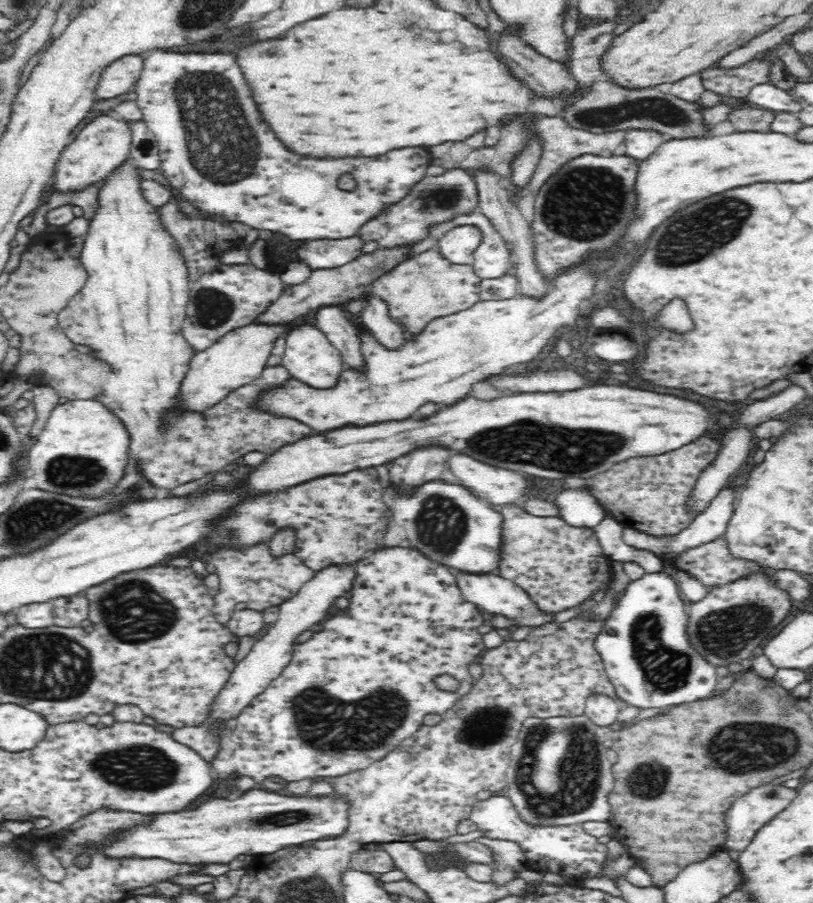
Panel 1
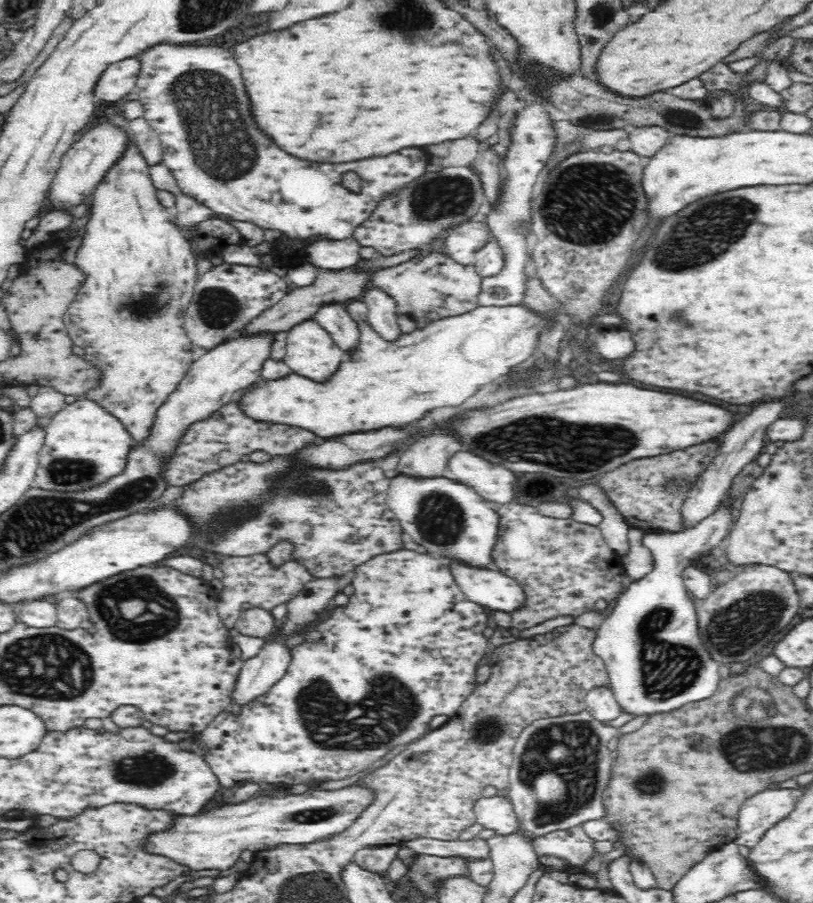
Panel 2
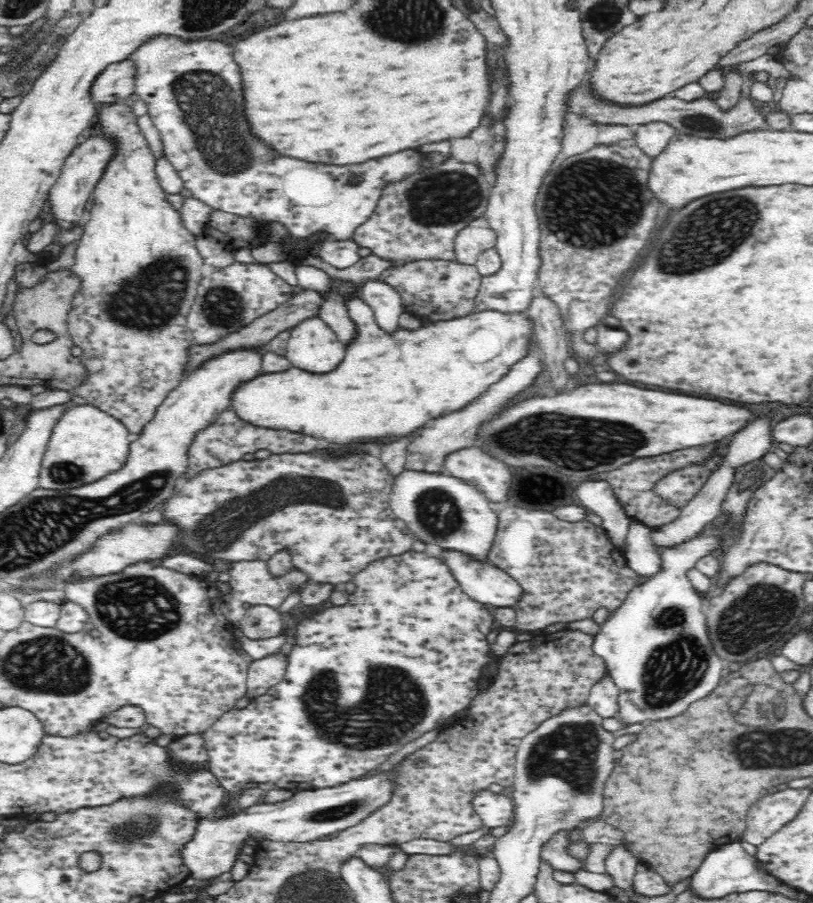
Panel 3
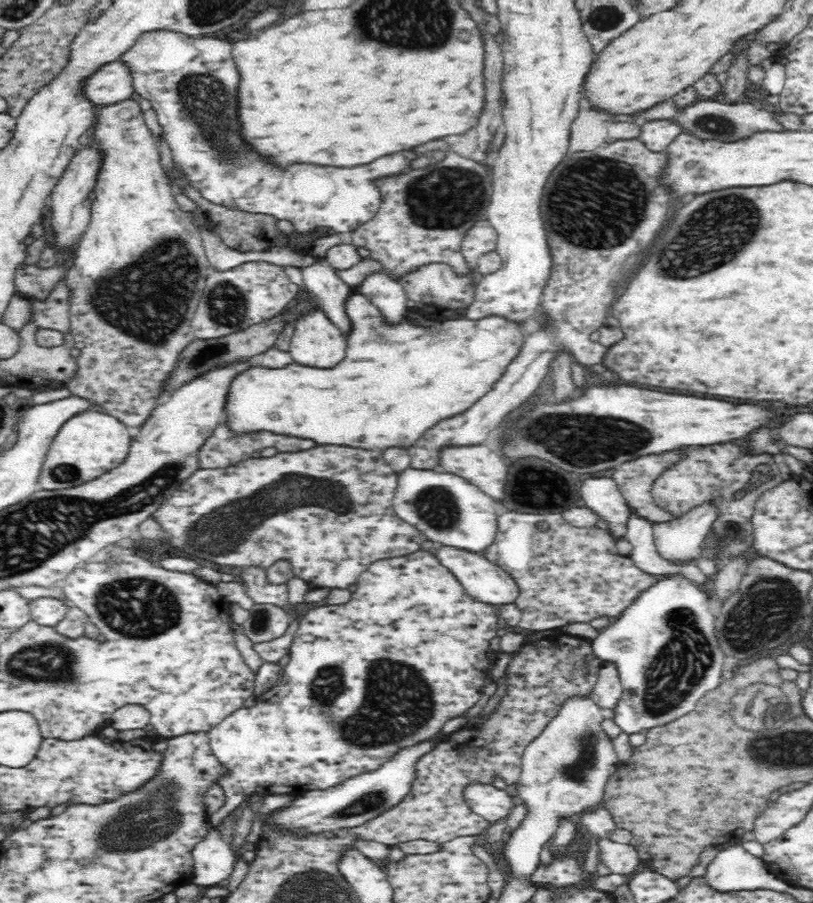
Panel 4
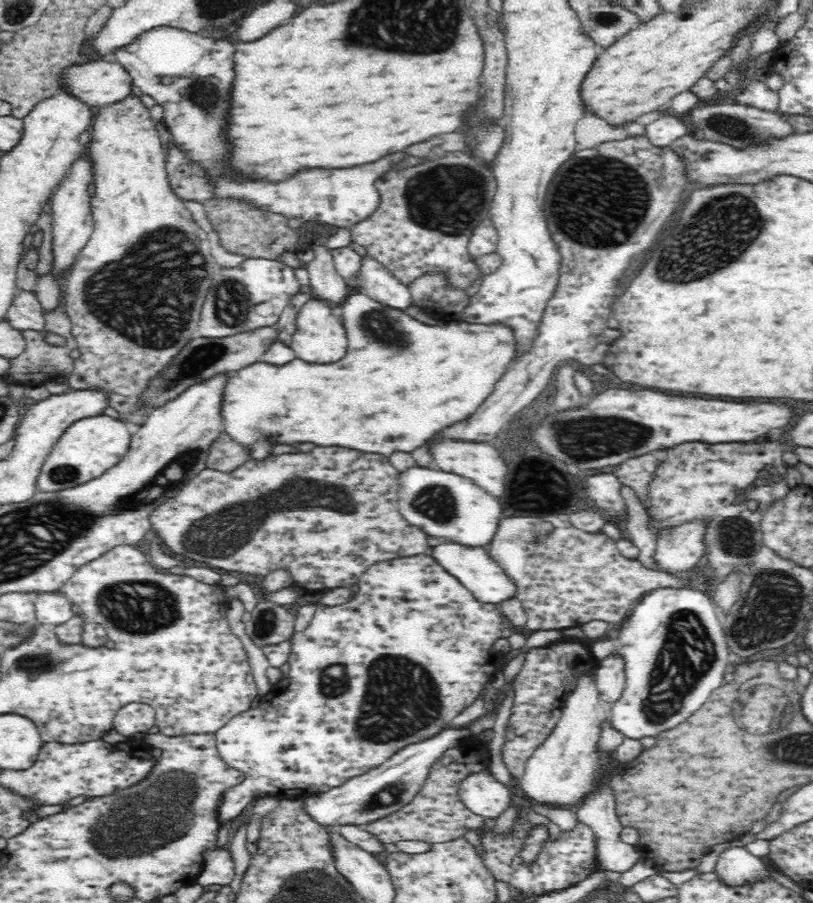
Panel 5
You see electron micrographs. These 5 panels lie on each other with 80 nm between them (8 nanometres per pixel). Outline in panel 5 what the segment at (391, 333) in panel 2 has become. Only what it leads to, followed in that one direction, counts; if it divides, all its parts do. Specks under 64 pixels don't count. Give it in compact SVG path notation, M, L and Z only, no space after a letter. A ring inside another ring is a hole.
M369 255L362 257L359 286L356 292L364 293L387 308L404 312L411 305L407 285L392 276Z

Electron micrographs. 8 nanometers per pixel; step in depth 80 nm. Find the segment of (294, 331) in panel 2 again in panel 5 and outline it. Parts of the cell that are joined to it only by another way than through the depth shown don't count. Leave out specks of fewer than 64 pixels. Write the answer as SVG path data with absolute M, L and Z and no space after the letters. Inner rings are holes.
M311 298L298 311L292 340L294 342L291 342L291 346L296 358L310 364L334 364L346 354L346 329L342 321L337 319L328 304L315 298Z

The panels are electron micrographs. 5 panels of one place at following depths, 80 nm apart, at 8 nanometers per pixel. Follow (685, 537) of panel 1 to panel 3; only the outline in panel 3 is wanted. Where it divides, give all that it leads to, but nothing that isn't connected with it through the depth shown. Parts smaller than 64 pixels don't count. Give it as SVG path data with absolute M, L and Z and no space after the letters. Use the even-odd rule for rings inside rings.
M723 521L722 524L707 524L702 527L693 537L688 537L685 541L680 541L679 543L674 543L673 545L655 545L655 551L658 553L660 559L660 568L656 571L656 574L645 578L645 581L638 586L634 586L626 597L624 597L624 602L616 608L614 612L611 612L609 618L601 624L600 630L593 636L593 650L597 656L603 658L605 665L607 666L607 673L609 678L616 685L617 688L617 701L619 704L619 718L623 722L623 726L630 726L632 724L641 723L645 724L652 720L662 720L666 718L672 718L674 714L680 714L680 710L686 710L688 704L700 700L709 700L709 697L714 693L714 690L718 688L719 682L722 680L720 674L722 674L722 669L724 667L724 662L716 654L712 652L712 644L710 644L710 638L707 635L707 630L705 629L706 617L700 613L700 602L705 599L704 595L699 594L694 590L691 582L686 576L686 571L690 568L694 568L696 562L699 558L703 556L708 556L708 554L713 554L712 550L716 550L720 544L722 544L722 534L724 534L724 526L727 525L727 521Z

